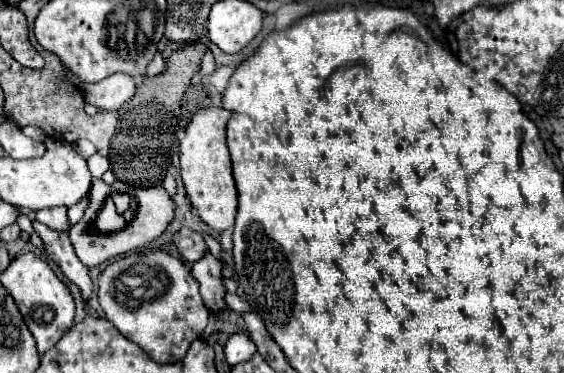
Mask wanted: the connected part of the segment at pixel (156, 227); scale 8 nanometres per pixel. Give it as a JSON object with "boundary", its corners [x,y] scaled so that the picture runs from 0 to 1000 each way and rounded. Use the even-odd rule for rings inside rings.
{"boundary":[[[167,483],[163,488],[163,509],[160,509],[160,552],[149,568],[149,584],[138,601],[131,601],[124,611],[124,622],[121,622],[124,627],[124,643],[128,643],[128,660],[135,670],[135,686],[152,713],[174,713],[174,708],[184,708],[191,692],[202,692],[206,681],[220,681],[227,670],[238,670],[238,665],[248,665],[248,660],[270,649],[309,590],[309,584],[301,584],[305,579],[305,547],[309,547],[309,536],[301,531],[301,520],[287,499],[273,499],[273,504],[234,504],[234,499],[220,493],[220,488],[206,488],[202,499],[188,499],[181,483]],[[199,515],[227,515],[230,525],[238,525],[245,536],[245,563],[241,563],[245,574],[241,574],[241,584],[234,595],[227,595],[227,606],[220,617],[209,617],[209,622],[181,627],[181,622],[160,617],[160,606],[170,590],[170,574],[181,563],[188,531]]]}

